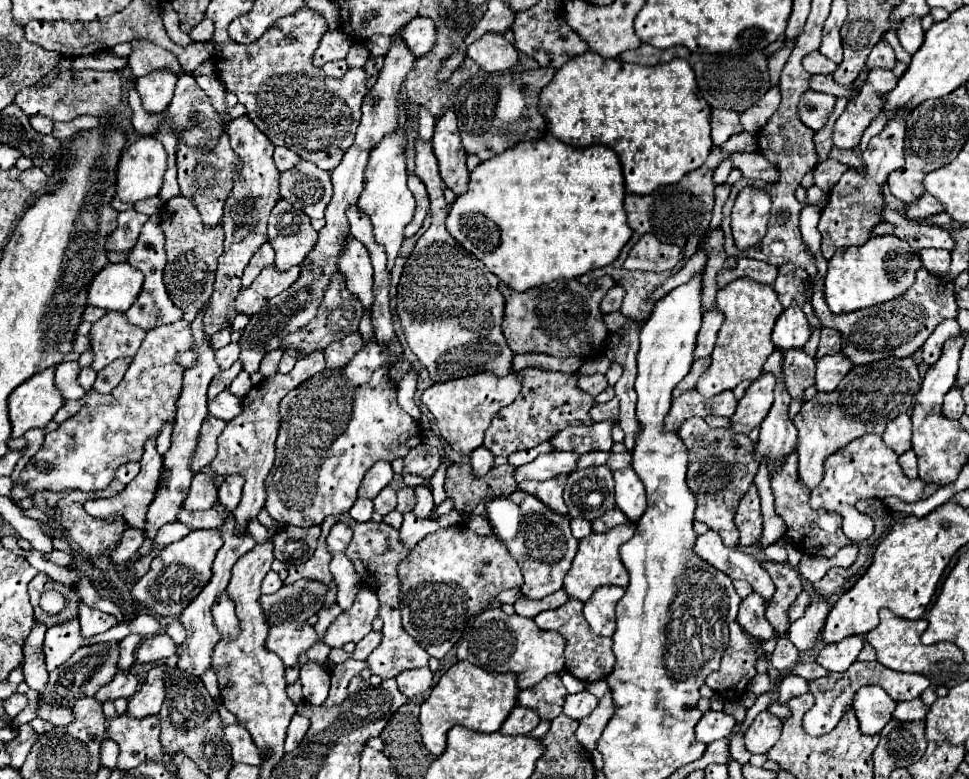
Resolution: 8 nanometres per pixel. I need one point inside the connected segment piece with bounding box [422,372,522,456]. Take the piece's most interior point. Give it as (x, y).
(463, 409)

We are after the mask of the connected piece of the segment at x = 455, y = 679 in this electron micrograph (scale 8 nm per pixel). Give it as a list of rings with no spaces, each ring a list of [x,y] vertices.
[[[456,662],[444,672],[430,696],[420,706],[420,734],[424,746],[434,756],[442,754],[446,748],[446,732],[456,724],[484,734],[496,732],[516,706],[516,694],[518,686],[514,674],[486,672],[470,662]]]

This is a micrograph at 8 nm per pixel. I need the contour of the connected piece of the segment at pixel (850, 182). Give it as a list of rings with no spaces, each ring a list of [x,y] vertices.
[[[896,116],[888,120],[886,128],[874,136],[868,144],[868,150],[862,154],[864,158],[864,170],[848,168],[846,174],[842,174],[840,182],[830,190],[828,202],[820,212],[818,230],[822,234],[822,254],[824,258],[830,258],[836,248],[842,246],[862,246],[870,240],[874,226],[882,222],[882,212],[886,208],[884,202],[884,184],[890,172],[898,170],[904,164],[904,116]]]

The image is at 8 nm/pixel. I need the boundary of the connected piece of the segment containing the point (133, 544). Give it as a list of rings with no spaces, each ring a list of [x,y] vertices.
[[[126,528],[126,530],[122,532],[122,540],[118,542],[118,546],[116,546],[114,550],[110,550],[108,560],[110,560],[116,568],[122,568],[124,564],[128,564],[128,562],[134,558],[136,550],[140,548],[142,536],[144,536],[142,530],[138,530],[138,528]]]

